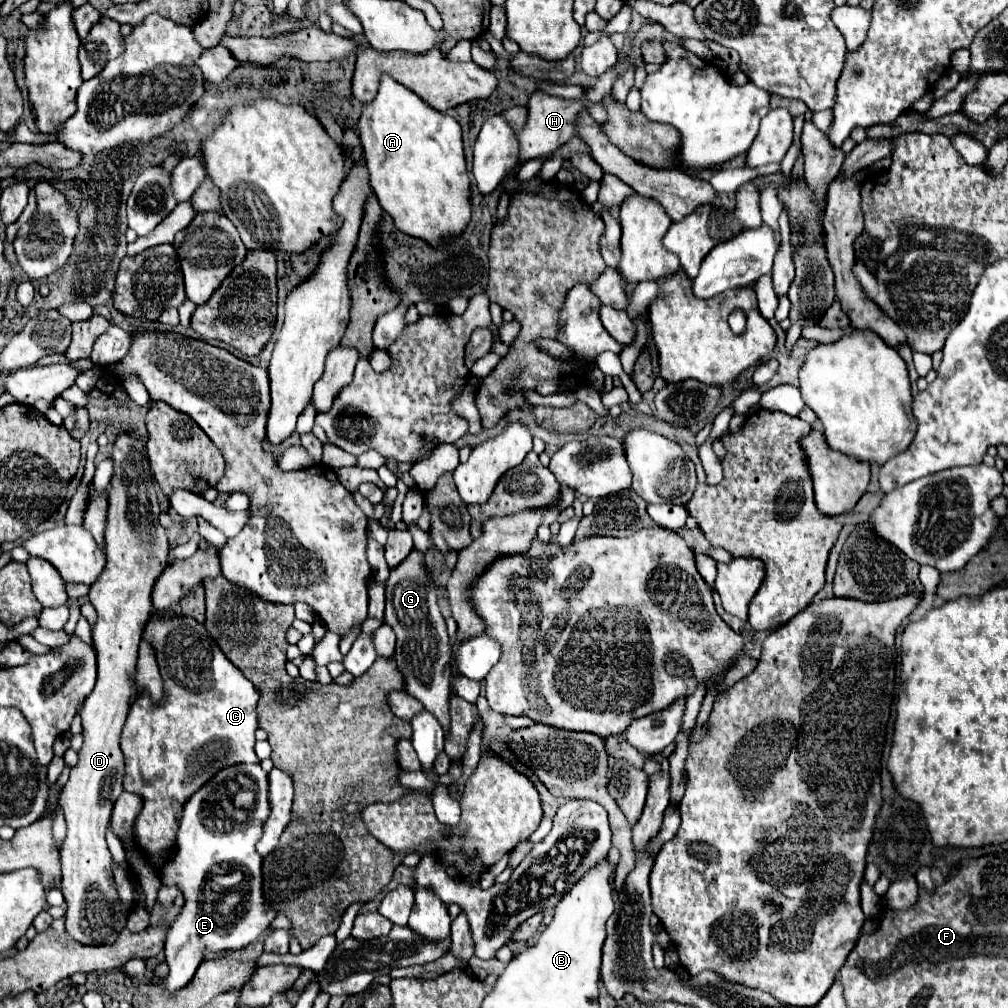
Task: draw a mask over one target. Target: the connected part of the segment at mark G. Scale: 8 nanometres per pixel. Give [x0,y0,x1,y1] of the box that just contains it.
[385,552,451,730]

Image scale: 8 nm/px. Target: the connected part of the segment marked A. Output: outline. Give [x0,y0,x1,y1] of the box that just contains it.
[357,74,471,246]

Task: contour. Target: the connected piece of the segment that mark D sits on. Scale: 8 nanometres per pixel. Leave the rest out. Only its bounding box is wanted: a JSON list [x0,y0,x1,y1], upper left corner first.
[59,434,169,944]

